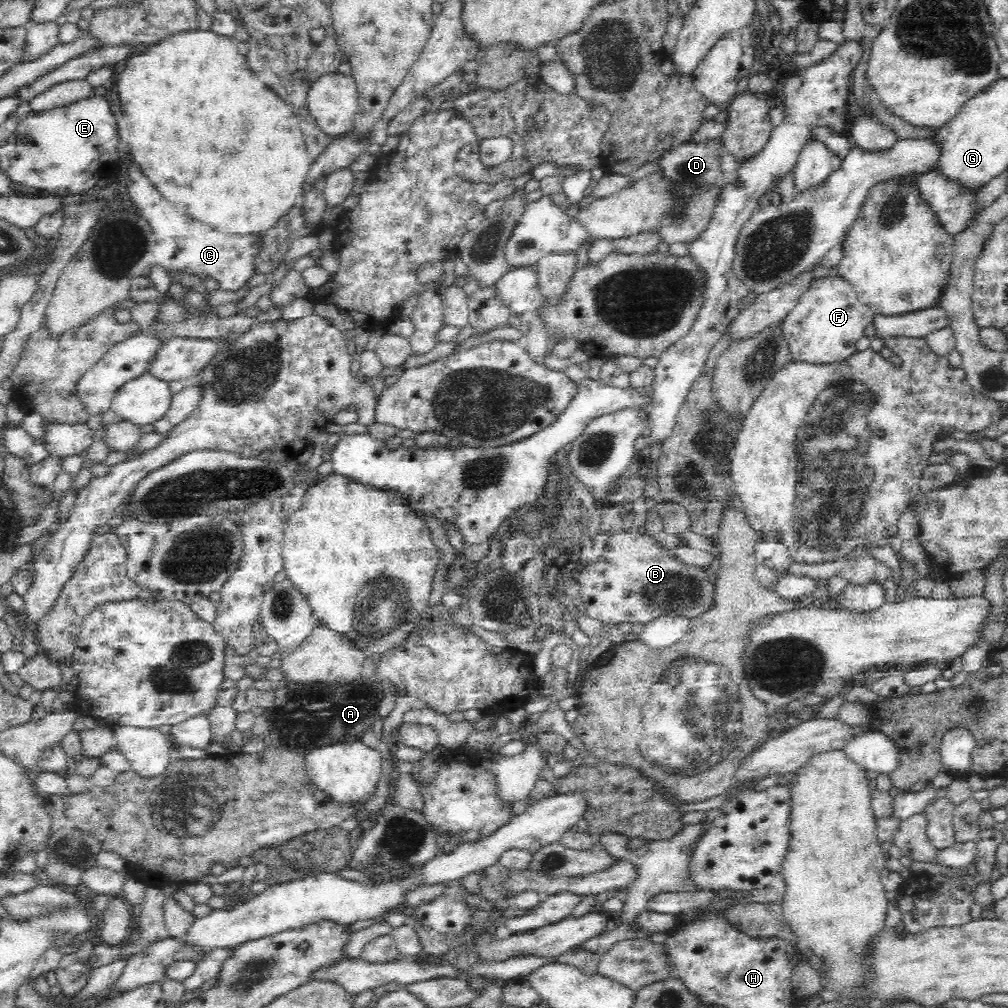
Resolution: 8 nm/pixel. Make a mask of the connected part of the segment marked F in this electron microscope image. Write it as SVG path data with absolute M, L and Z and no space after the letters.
M824 277L812 280L795 307L782 321L784 337L790 347L792 361L832 364L848 358L856 351L857 341L865 335L874 313L858 300L855 288L844 278Z

